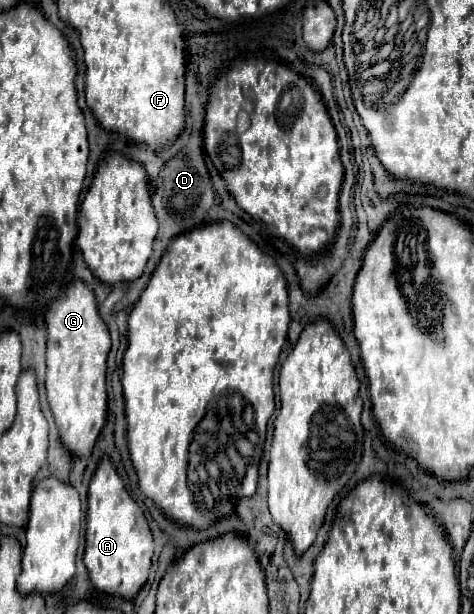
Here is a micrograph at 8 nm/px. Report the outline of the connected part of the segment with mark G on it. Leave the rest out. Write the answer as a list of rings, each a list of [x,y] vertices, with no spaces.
[[[71,282],[51,304],[47,316],[47,374],[45,388],[61,444],[75,456],[87,458],[107,420],[107,354],[111,338],[101,320],[93,292],[83,282]]]

